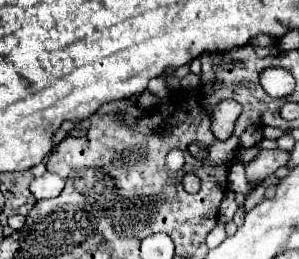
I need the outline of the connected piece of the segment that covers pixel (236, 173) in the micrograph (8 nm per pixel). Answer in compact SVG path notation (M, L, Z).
M233 164L233 166L231 166L231 172L229 172L229 190L247 194L247 190L249 190L249 182L245 180L243 164Z

